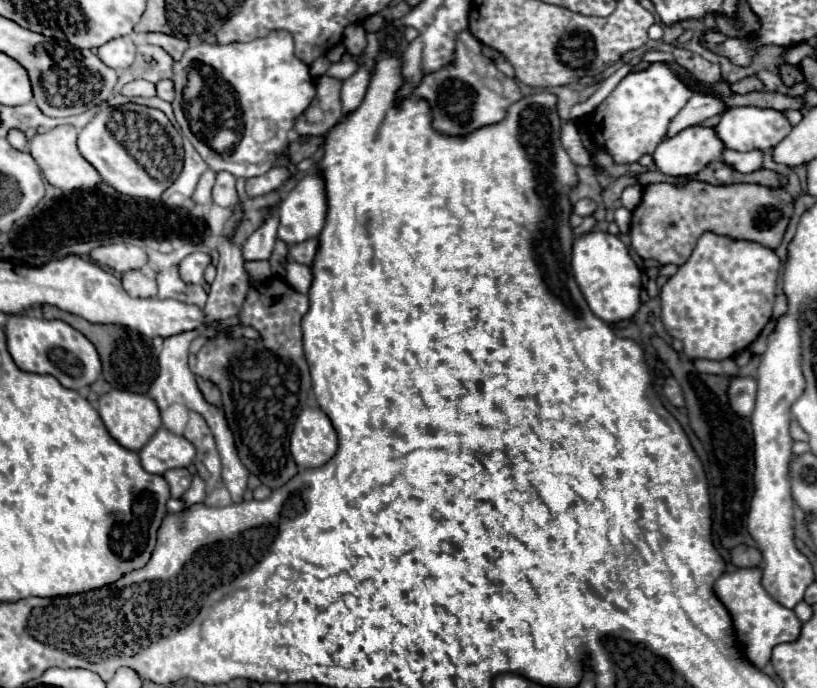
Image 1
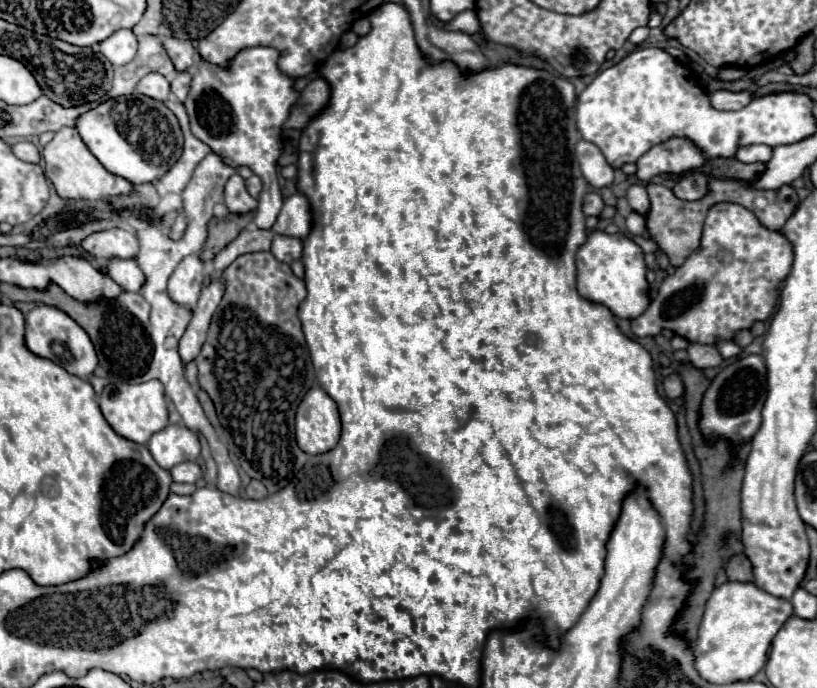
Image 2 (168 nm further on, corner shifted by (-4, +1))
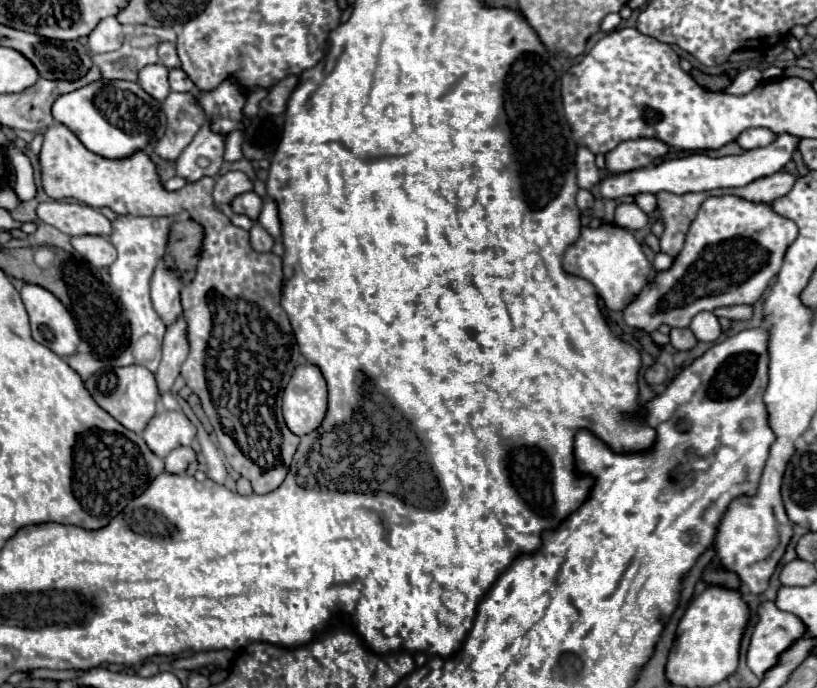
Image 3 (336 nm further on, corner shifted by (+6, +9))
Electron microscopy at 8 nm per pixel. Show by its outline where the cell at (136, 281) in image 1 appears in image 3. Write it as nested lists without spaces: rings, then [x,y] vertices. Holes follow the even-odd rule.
[[[80,235],[72,237],[72,247],[94,267],[110,267],[116,261],[116,249],[102,235]]]

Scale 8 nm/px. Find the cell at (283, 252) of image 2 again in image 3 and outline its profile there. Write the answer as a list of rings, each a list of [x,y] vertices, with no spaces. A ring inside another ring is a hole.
[[[254,223],[254,227],[248,231],[250,233],[250,243],[254,251],[270,251],[274,245],[274,239],[266,233],[266,229],[260,223]]]

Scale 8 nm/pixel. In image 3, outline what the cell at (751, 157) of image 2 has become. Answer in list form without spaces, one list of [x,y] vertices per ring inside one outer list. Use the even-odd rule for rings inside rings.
[[[758,127],[758,129],[744,131],[736,141],[742,149],[758,149],[758,147],[766,147],[768,143],[772,143],[772,139],[776,139],[774,131]]]

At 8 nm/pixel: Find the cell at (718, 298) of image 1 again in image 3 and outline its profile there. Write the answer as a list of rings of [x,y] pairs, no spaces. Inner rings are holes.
[[[736,195],[708,197],[692,221],[684,249],[674,259],[674,265],[668,271],[658,273],[656,279],[648,283],[644,291],[624,309],[626,323],[642,331],[656,331],[664,323],[670,327],[688,327],[690,319],[700,311],[714,311],[716,307],[728,305],[754,305],[768,287],[770,279],[778,275],[784,253],[794,243],[796,235],[796,223],[788,217],[776,215],[766,203],[752,203]]]

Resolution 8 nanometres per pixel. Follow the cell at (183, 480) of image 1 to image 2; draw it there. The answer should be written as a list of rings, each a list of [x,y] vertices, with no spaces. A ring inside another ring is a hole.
[[[178,463],[170,469],[170,475],[176,483],[196,483],[202,477],[202,469],[196,463]]]

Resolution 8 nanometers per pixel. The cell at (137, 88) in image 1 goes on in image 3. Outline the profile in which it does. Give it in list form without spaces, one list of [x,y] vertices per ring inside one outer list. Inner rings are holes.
[[[160,63],[156,65],[146,65],[140,75],[138,75],[140,87],[152,95],[156,101],[164,101],[170,93],[170,83],[168,83],[168,69]]]

